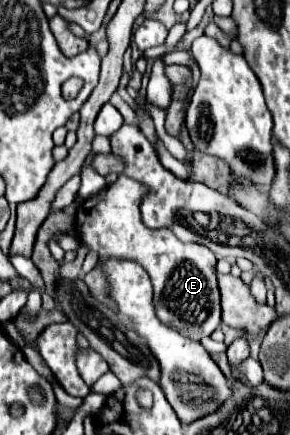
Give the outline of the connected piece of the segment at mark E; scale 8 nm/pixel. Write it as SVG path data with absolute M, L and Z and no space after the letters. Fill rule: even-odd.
M119 175L113 185L107 185L105 191L81 203L75 217L75 231L91 251L99 255L99 263L85 275L85 283L91 295L110 309L116 310L116 304L105 287L103 263L105 259L131 259L143 265L149 273L155 293L155 315L161 323L185 335L191 341L201 341L211 335L221 323L219 307L219 289L215 279L215 255L197 243L181 243L171 231L159 229L151 231L141 223L139 199L147 187L141 183Z

